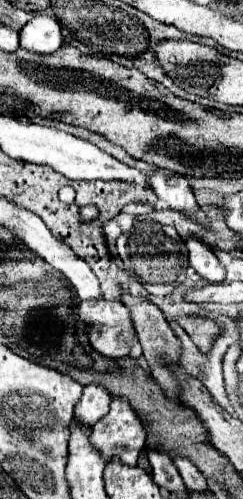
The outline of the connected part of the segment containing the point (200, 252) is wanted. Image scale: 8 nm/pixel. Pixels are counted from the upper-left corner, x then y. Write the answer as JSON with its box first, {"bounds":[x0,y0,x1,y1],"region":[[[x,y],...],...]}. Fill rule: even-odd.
{"bounds":[186,238,226,284],"region":[[[190,238],[186,242],[186,246],[188,246],[188,252],[190,252],[188,254],[190,266],[196,270],[196,274],[200,278],[204,278],[204,280],[208,280],[212,284],[218,284],[218,282],[222,282],[226,278],[226,272],[220,266],[220,262],[214,256],[214,252],[212,252],[210,246],[202,244],[198,238]]]}

